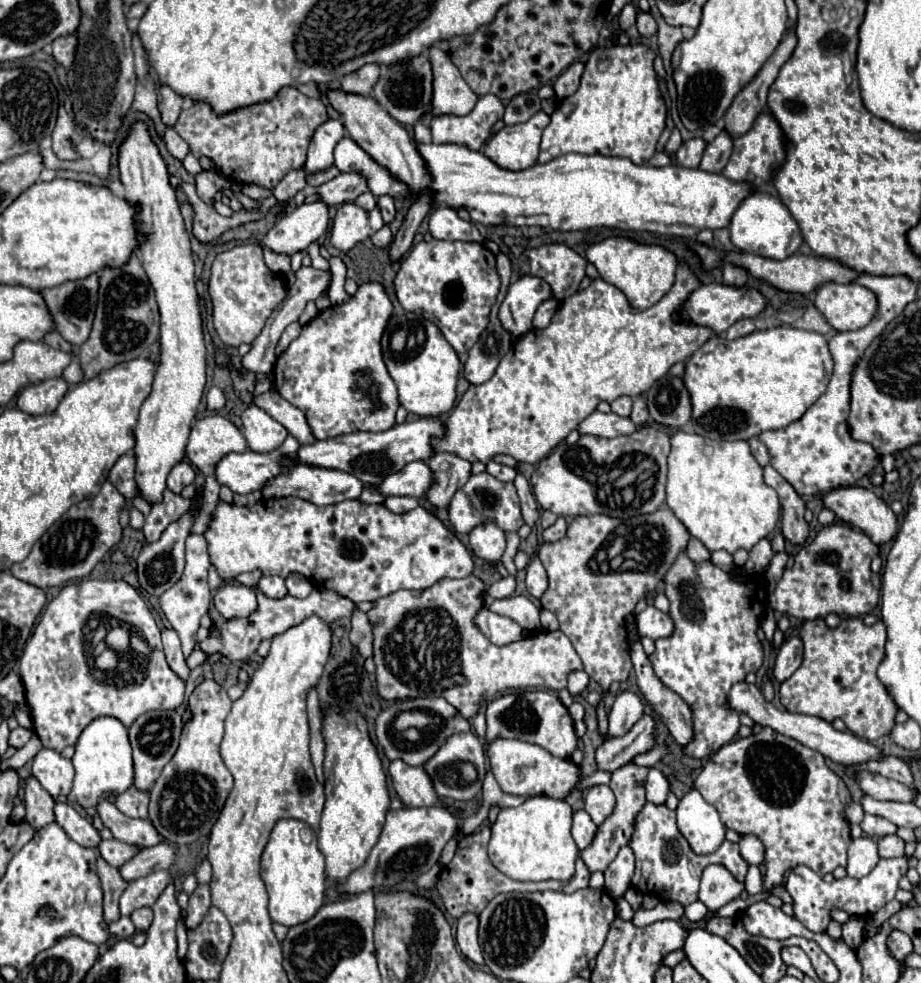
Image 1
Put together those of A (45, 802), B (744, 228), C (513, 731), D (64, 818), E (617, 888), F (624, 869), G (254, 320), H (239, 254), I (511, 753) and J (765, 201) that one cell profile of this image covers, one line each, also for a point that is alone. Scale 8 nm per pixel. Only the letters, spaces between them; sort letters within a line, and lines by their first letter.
A
B J
C
D
E F
G H
I

